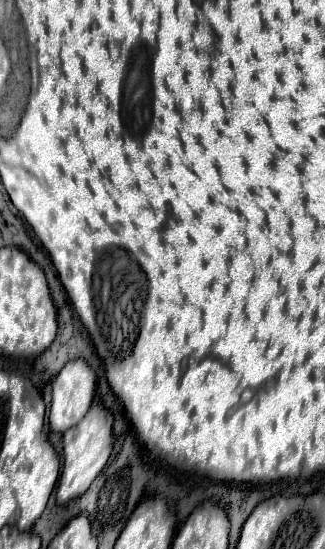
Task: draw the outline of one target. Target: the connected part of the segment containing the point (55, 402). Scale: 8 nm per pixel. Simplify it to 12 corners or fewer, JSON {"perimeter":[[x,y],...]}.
{"perimeter":[[68,361],[52,382],[50,429],[74,427],[94,399],[96,375]]}

